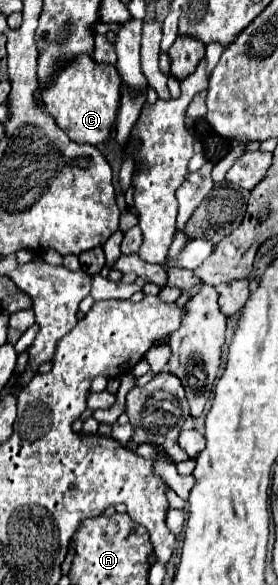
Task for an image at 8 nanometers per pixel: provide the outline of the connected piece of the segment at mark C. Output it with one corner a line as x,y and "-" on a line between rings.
79,54
47,80
41,90
41,104
55,118
57,126
75,142
101,144
115,128
121,98
121,76
115,66
99,64
89,54

